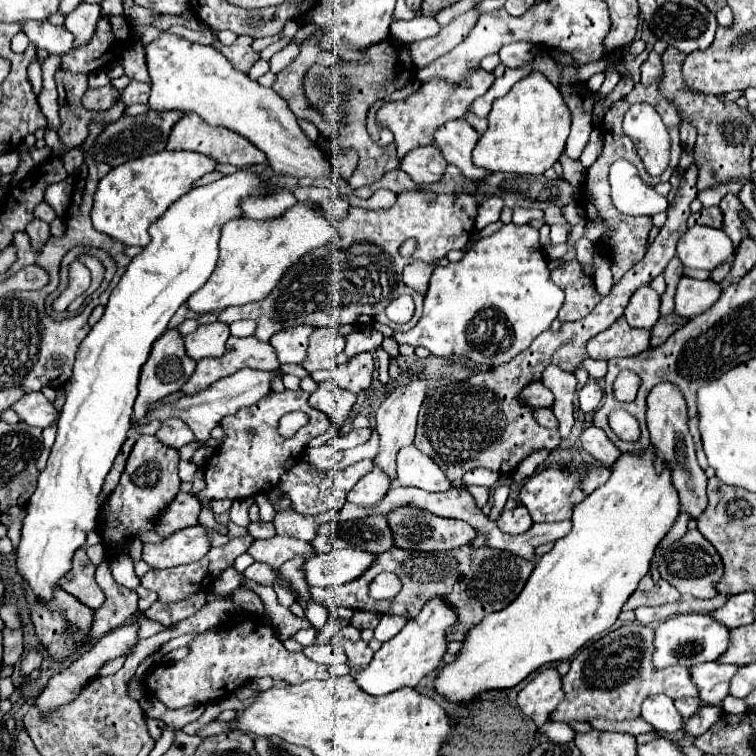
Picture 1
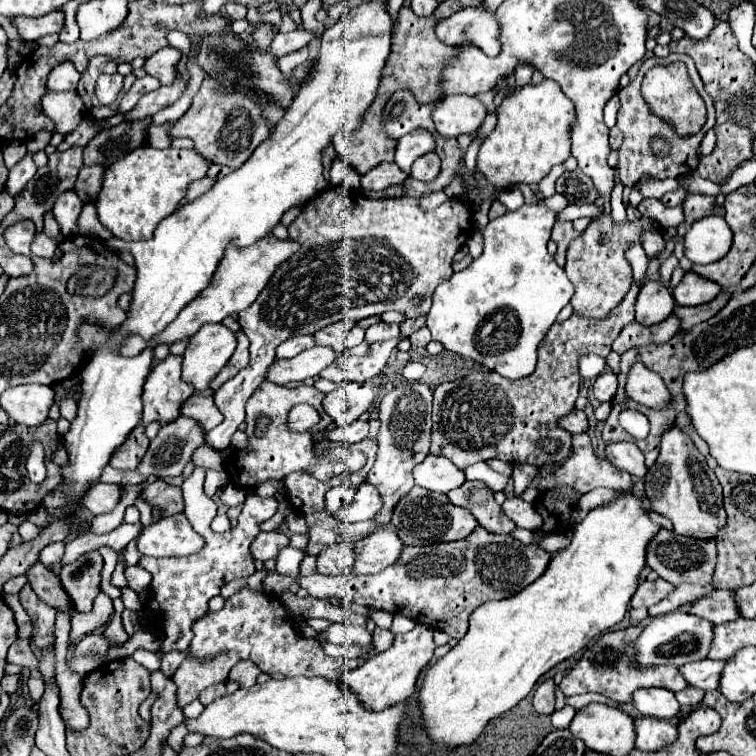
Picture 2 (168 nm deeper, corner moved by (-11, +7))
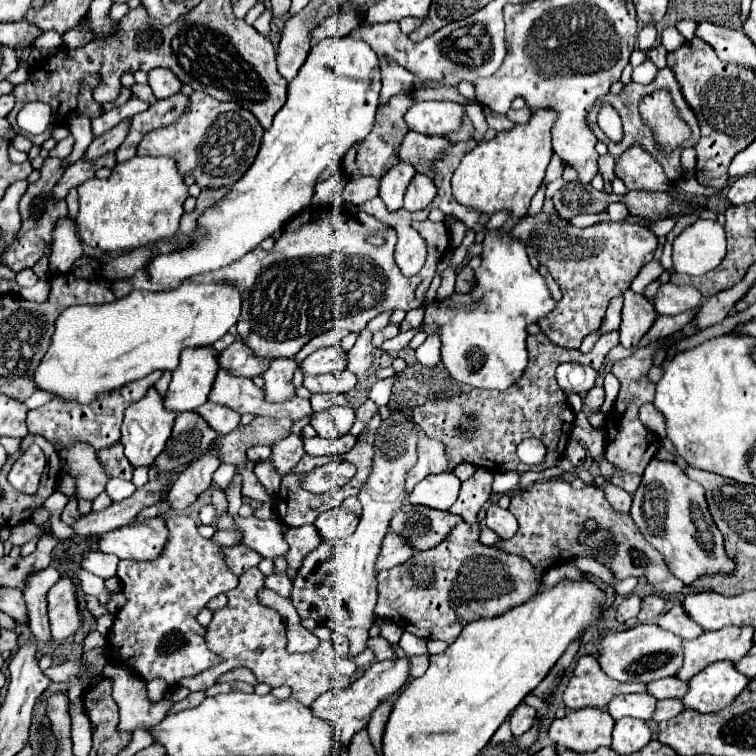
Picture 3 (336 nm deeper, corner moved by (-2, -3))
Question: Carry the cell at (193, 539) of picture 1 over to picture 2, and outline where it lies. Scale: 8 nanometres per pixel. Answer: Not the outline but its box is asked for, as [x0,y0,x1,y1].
[137,513,203,557]

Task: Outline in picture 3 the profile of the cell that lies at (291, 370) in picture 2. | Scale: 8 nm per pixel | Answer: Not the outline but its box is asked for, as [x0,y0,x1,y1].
[300,345,346,375]

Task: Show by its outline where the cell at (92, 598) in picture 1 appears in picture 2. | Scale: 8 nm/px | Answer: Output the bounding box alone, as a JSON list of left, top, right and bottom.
[59,551,103,613]

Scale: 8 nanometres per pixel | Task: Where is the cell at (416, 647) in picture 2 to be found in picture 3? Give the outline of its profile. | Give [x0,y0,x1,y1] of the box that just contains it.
[310,657,410,745]

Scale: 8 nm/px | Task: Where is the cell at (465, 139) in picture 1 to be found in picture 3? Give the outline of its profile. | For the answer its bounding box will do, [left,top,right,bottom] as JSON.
[406,101,466,137]

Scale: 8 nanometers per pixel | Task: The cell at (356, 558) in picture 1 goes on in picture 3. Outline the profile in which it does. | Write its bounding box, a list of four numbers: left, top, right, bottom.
[376,531,414,573]

